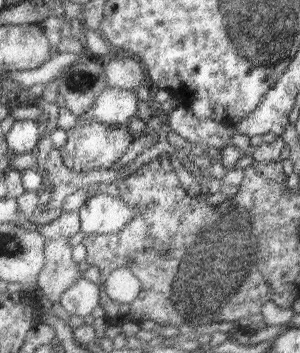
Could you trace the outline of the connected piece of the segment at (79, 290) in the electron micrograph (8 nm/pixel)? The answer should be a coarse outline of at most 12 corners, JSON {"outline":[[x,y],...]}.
{"outline":[[82,276],[58,302],[87,317],[100,305],[100,286]]}

